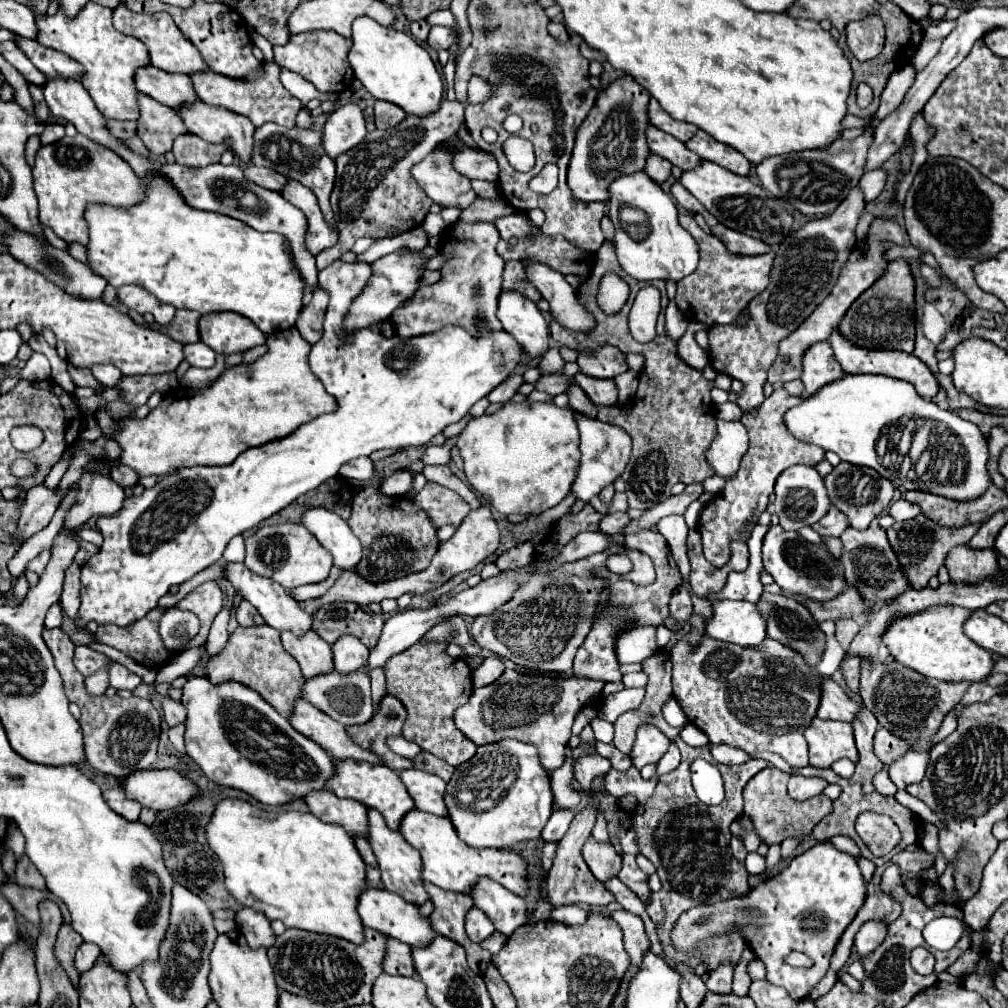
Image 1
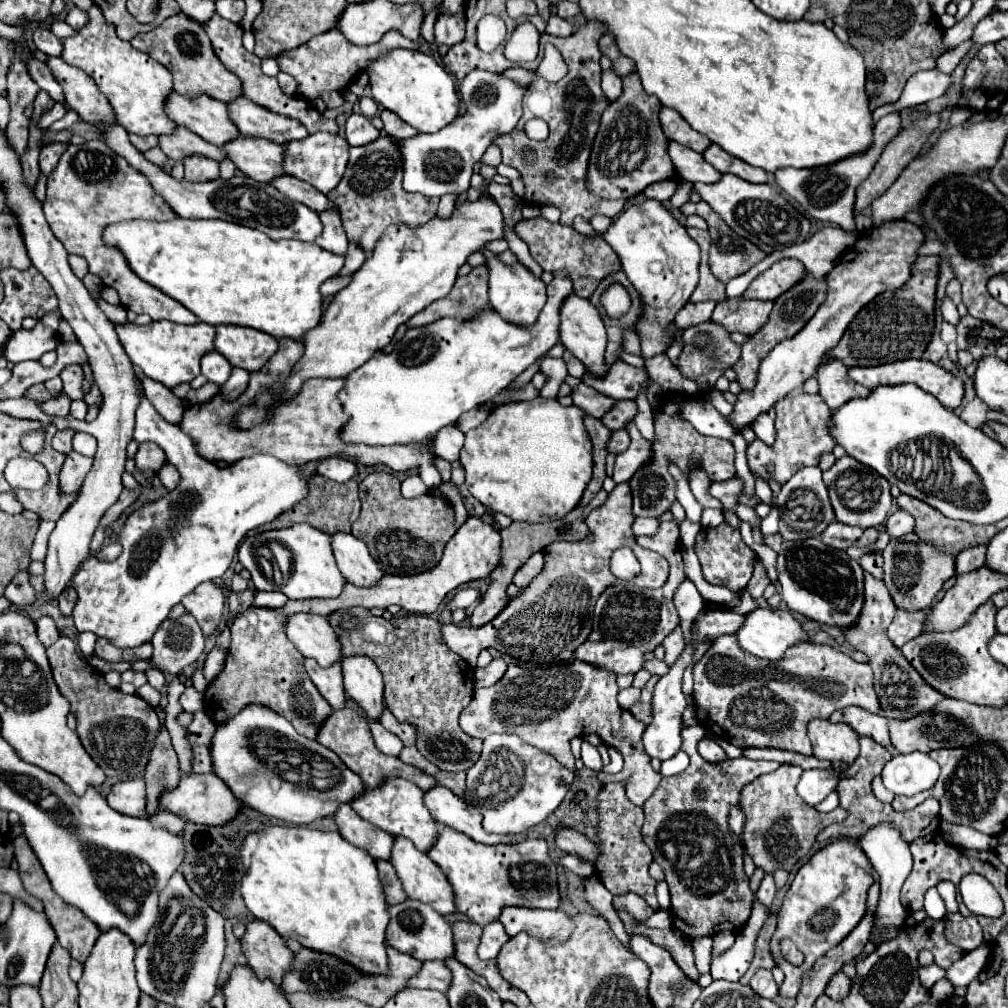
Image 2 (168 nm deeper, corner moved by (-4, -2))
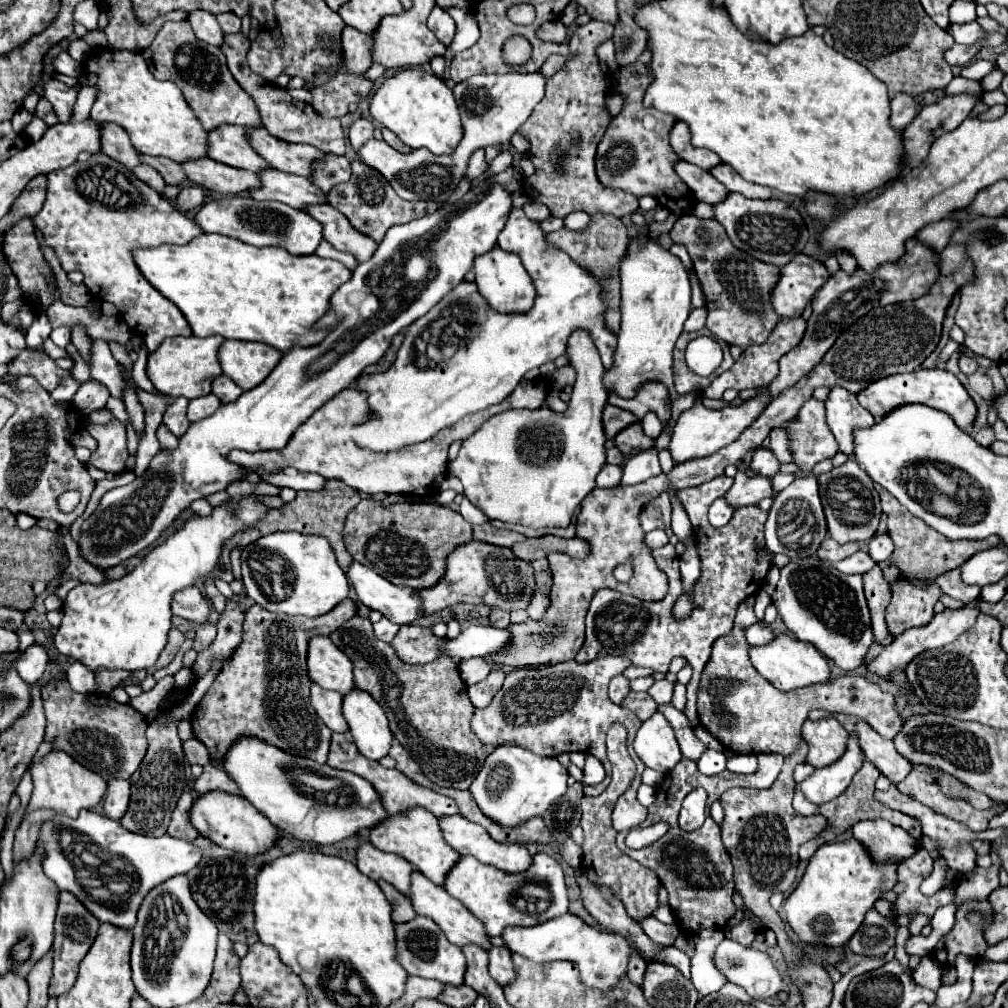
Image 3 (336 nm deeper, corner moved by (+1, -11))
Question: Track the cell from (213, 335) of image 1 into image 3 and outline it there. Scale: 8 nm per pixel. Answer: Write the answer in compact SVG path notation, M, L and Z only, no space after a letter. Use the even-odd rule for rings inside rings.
M224 341L220 347L222 371L242 389L250 391L262 383L282 359L282 353L264 343Z

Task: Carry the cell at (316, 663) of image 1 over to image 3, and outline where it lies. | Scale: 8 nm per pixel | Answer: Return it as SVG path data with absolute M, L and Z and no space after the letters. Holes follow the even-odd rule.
M312 683L312 707L316 709L318 717L326 723L326 727L334 733L346 733L348 731L348 723L342 715L342 695L338 695L336 691L326 691L322 687L318 687L316 683Z

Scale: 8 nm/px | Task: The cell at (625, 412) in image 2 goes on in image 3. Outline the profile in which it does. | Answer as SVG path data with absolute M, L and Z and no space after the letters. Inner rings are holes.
M634 423L634 425L626 427L624 431L620 431L620 433L614 437L614 441L616 441L616 447L618 447L624 455L632 455L632 453L636 453L636 451L646 451L646 449L650 449L650 447L654 445L654 441L644 435L640 423Z

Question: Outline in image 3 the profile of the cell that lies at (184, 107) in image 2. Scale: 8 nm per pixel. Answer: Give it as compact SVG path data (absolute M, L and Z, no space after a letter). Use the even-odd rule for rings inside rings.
M222 125L208 133L208 157L218 163L224 163L236 169L248 169L254 173L270 167L250 147L244 127L238 127L238 125Z

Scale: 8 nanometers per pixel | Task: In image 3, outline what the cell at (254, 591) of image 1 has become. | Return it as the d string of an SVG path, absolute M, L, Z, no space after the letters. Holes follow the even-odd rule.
M314 637L308 649L308 673L314 683L328 691L348 693L356 687L352 675L352 663L328 637Z

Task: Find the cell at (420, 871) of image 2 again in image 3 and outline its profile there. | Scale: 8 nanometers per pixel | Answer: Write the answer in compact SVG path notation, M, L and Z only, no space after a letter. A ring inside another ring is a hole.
M414 871L412 875L412 887L410 887L410 899L412 899L412 905L416 909L418 915L424 915L424 917L430 917L434 919L440 929L446 933L448 941L452 941L454 945L458 947L464 947L464 945L478 945L482 949L490 949L490 937L486 933L486 927L482 925L482 921L478 917L474 917L458 899L454 899L452 895L448 895L448 891L444 887L438 887L434 885L430 879L426 879L424 875L420 875L418 871Z

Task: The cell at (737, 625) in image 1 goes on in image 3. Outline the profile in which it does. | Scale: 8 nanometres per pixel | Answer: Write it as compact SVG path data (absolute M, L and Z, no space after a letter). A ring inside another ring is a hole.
M778 635L772 643L764 647L752 647L750 661L760 671L760 675L768 679L772 685L776 685L780 691L792 691L798 687L814 685L814 683L826 683L830 679L830 667L826 657L810 643L798 641L790 635Z

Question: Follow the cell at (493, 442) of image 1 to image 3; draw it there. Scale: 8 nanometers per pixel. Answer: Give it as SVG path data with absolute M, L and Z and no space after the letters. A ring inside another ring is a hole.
M586 331L572 333L566 355L570 357L570 365L578 375L566 413L554 413L548 407L534 411L510 409L498 413L490 417L474 435L462 441L458 457L448 465L448 471L462 481L468 501L478 507L490 521L498 519L502 523L514 523L532 529L568 527L582 499L596 487L596 475L606 465L606 437L602 427L602 409L608 403L608 393L602 385L602 375L606 369L600 361L596 345Z

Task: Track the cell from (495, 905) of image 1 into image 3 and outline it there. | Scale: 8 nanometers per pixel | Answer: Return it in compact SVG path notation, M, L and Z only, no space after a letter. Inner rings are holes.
M572 913L560 915L558 919L550 919L534 927L508 927L502 937L512 953L520 953L536 963L548 963L554 959L576 963L580 981L586 987L598 991L610 991L620 983L620 979L628 973L628 959L632 955L626 939L610 931L600 931Z

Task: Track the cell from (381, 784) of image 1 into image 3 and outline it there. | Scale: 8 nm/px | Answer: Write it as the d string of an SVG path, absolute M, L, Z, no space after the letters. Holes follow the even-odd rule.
M414 807L406 815L388 817L384 823L380 823L370 831L370 843L380 851L408 859L408 863L412 863L416 871L420 871L424 877L434 881L434 885L442 885L442 887L446 875L450 873L450 867L454 867L454 863L460 859L460 853L454 851L442 837L438 817L434 817L430 811L422 807Z

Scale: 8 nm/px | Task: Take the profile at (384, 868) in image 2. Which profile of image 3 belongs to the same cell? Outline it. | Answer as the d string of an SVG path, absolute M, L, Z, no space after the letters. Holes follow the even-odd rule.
M378 881L378 885L380 885L380 889L382 889L382 893L386 895L386 899L388 899L388 903L392 905L392 919L396 921L396 923L406 923L406 921L410 921L410 919L414 919L416 917L416 911L414 911L414 907L412 907L412 903L410 903L410 899L406 899L400 891L394 891L394 887L390 887L386 881Z

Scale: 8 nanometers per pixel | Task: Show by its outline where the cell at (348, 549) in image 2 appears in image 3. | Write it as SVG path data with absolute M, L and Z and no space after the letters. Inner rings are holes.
M356 561L348 571L348 581L354 585L362 605L380 611L396 625L410 625L424 617L422 599L412 587L394 585Z

